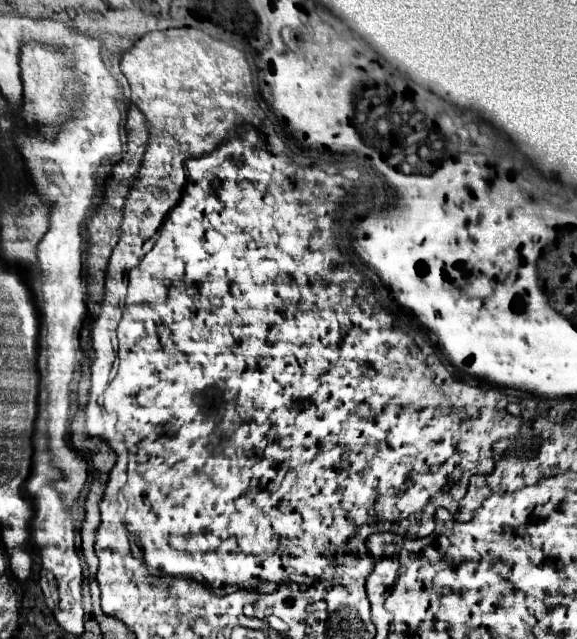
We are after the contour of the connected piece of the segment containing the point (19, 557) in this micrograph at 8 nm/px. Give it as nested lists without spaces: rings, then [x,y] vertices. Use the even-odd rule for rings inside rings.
[[[8,551],[10,553],[10,567],[18,579],[26,579],[30,575],[30,555],[26,551]]]

